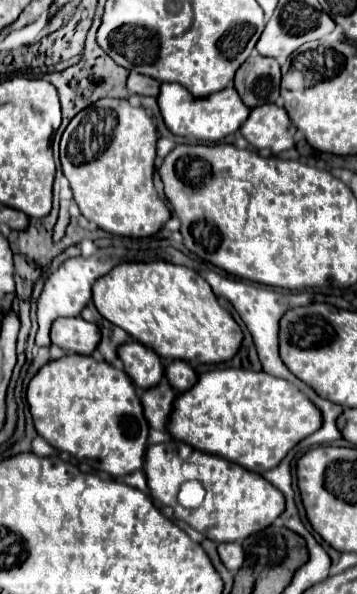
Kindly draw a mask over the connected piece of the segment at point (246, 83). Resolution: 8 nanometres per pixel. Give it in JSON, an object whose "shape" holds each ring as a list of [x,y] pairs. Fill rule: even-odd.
{"shape":[[[256,55],[248,59],[246,69],[234,77],[234,87],[246,107],[254,109],[266,103],[274,103],[280,95],[280,65],[276,59]]]}

